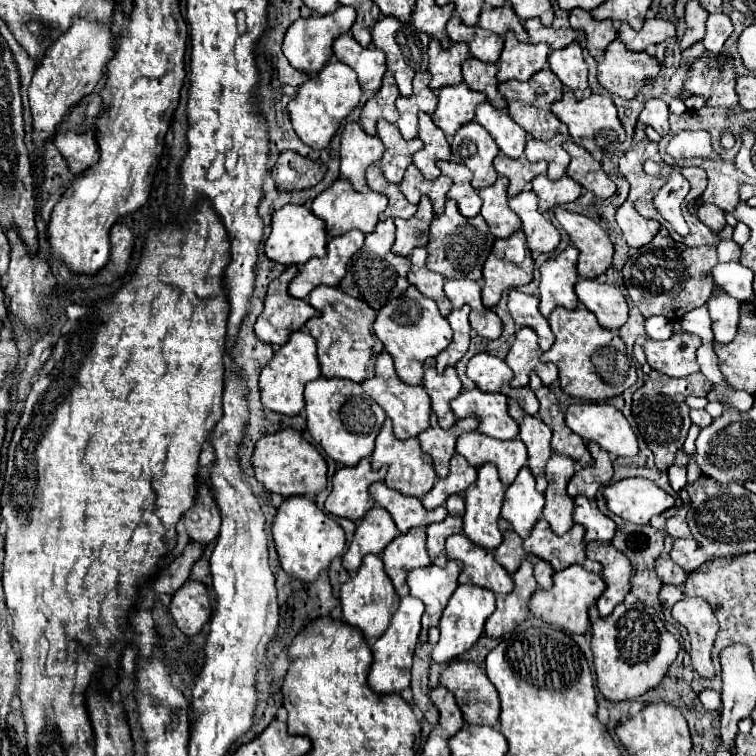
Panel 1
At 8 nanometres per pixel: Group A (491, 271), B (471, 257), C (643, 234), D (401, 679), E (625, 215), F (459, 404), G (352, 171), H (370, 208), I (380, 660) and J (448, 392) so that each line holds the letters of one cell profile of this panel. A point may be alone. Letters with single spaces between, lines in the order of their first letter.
A
B
C E
D I
F
G
H
J

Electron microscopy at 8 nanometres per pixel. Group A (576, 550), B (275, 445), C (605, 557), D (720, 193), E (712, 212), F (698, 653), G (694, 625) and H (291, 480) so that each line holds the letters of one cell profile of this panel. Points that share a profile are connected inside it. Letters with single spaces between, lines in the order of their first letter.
A
B H
C
D
E
F G

